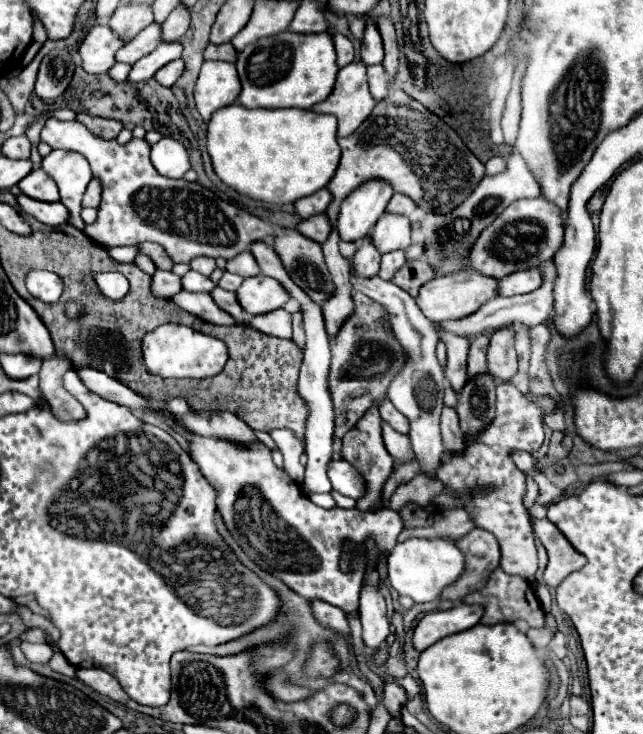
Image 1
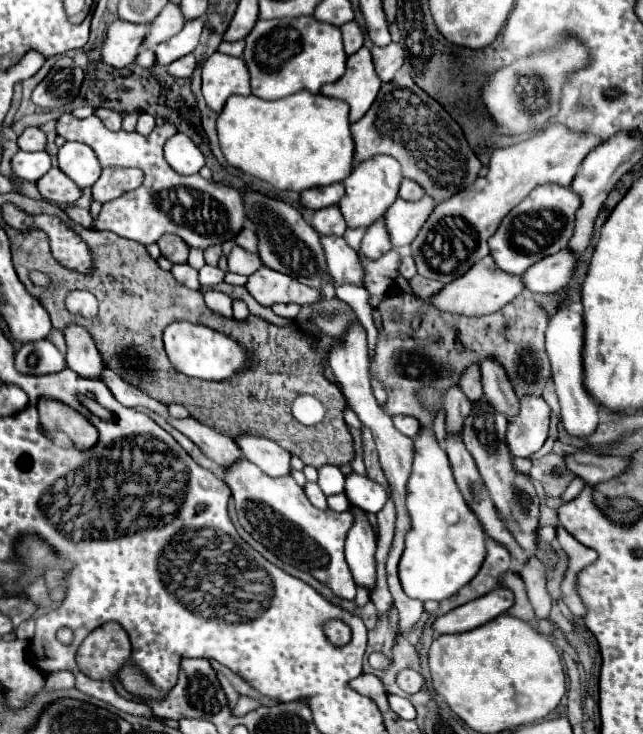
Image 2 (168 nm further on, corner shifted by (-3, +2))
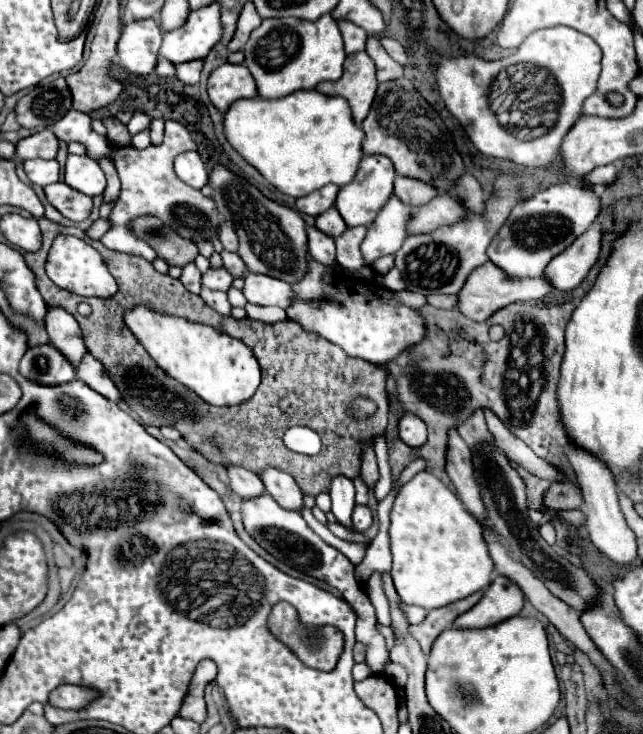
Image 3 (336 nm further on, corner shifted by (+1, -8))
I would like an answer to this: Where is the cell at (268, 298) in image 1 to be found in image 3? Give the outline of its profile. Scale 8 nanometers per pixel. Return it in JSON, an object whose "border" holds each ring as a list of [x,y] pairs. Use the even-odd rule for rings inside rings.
{"border":[[[253,272],[245,276],[243,294],[251,304],[259,304],[259,306],[287,308],[293,300],[293,290],[287,282]]]}

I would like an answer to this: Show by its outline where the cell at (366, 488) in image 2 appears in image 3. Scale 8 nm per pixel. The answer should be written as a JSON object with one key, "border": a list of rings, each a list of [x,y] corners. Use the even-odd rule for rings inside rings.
{"border":[[[357,506],[353,516],[351,516],[351,524],[355,524],[355,532],[365,532],[373,522],[373,514],[367,506]]]}

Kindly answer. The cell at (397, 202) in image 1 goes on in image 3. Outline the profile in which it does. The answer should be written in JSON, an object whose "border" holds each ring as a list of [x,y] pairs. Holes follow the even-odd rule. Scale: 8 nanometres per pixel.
{"border":[[[395,176],[395,196],[413,206],[419,208],[423,204],[427,204],[431,198],[439,196],[439,192],[435,192],[435,188],[431,188],[431,184],[423,184],[423,180],[411,180],[409,176]]]}

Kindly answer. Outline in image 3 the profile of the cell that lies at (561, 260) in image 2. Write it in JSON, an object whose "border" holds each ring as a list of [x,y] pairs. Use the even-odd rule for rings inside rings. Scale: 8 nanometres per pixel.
{"border":[[[595,222],[583,236],[579,236],[565,252],[547,264],[545,272],[555,290],[573,290],[587,276],[601,252],[601,224]]]}

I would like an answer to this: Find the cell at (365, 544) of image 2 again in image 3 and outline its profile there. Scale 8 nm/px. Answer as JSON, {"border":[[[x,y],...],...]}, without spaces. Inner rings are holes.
{"border":[[[335,476],[329,486],[329,496],[331,496],[331,512],[335,518],[347,528],[351,528],[351,514],[355,508],[355,488],[351,478],[347,476]]]}

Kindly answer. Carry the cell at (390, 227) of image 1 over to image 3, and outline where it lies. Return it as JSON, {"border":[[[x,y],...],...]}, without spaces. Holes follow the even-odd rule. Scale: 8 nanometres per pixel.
{"border":[[[437,196],[435,200],[421,206],[409,220],[407,232],[409,234],[421,234],[421,232],[433,232],[435,228],[455,224],[455,220],[463,220],[467,216],[467,208],[455,202],[449,196]]]}

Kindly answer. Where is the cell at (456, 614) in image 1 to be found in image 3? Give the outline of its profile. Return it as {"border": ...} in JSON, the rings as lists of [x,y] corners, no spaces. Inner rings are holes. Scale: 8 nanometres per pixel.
{"border":[[[495,576],[495,580],[489,584],[489,588],[483,592],[479,604],[475,604],[471,610],[461,614],[455,620],[457,628],[487,628],[495,626],[501,620],[507,620],[521,612],[523,608],[523,592],[505,576]]]}

